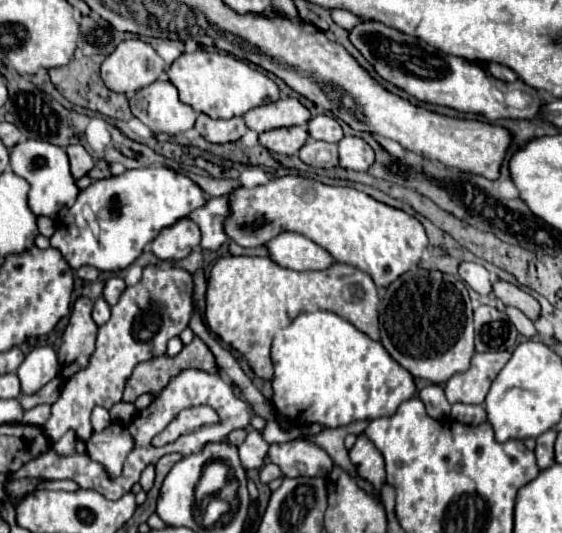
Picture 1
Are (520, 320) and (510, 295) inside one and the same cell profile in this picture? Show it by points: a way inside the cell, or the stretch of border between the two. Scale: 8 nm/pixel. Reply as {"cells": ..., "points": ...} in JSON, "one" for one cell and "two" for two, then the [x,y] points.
{"cells":"two","points":[[502,306],[518,308],[535,323]]}

